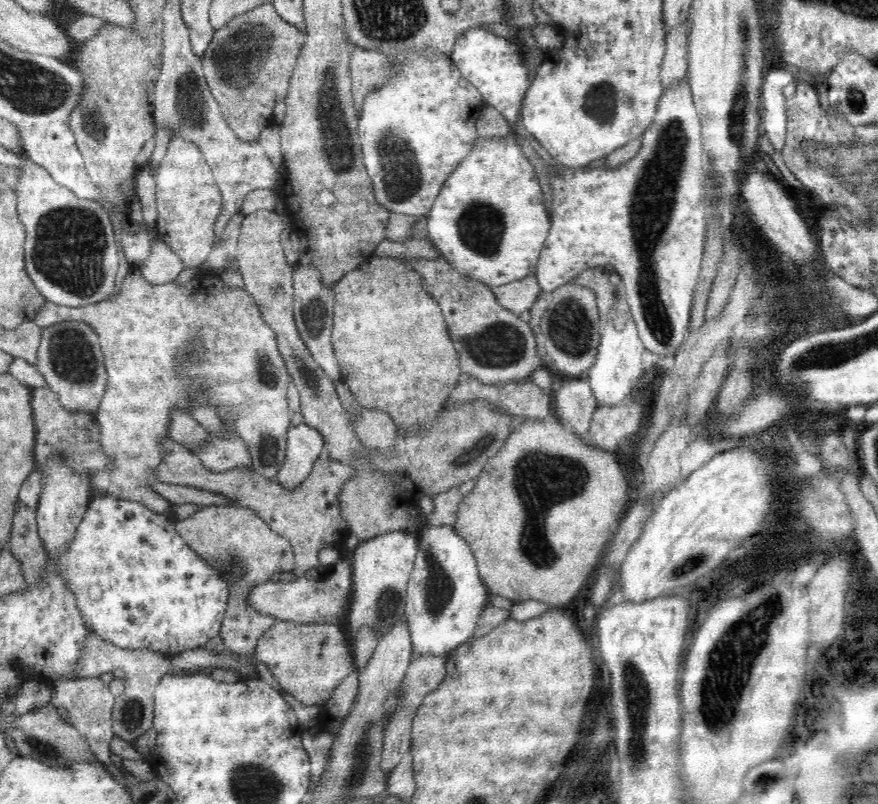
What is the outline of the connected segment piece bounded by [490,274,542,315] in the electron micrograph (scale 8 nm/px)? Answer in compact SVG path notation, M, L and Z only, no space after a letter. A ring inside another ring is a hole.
M529 274L526 278L516 280L510 284L490 286L490 288L494 291L498 303L506 310L510 310L517 315L530 310L542 293L535 274Z

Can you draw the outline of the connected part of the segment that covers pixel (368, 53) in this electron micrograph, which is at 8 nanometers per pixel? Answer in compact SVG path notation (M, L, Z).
M354 47L351 48L350 58L352 93L359 118L366 96L378 90L378 87L384 86L386 82L390 82L396 70L383 52Z

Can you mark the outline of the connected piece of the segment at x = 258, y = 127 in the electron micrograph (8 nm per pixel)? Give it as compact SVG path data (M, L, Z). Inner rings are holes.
M270 2L235 16L226 26L219 28L213 34L206 48L206 54L201 59L204 77L212 97L222 107L221 113L226 122L240 141L259 141L262 132L276 124L272 112L277 101L285 101L287 98L290 80L304 42L305 35L297 26L282 19Z

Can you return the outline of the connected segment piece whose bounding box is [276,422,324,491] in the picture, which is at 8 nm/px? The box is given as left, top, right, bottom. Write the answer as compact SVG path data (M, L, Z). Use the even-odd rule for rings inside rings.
M302 422L287 432L287 451L276 480L293 491L310 474L314 461L324 448L322 433Z

